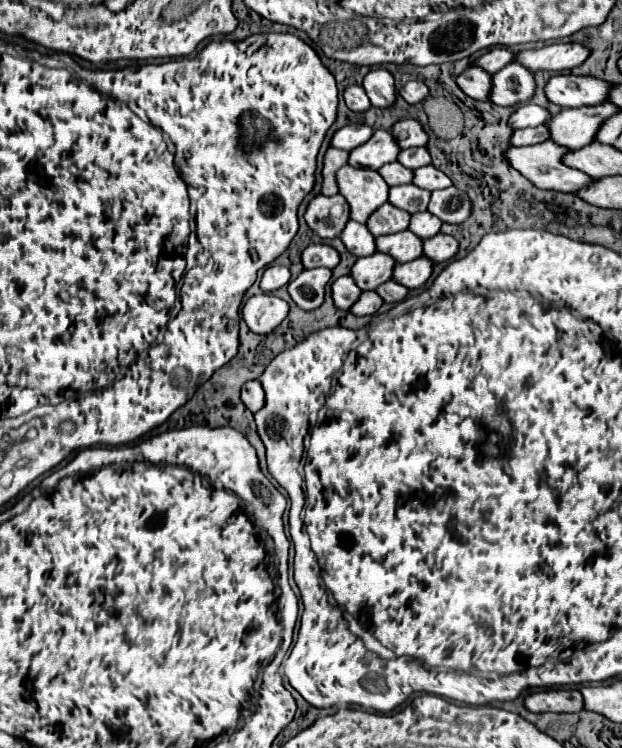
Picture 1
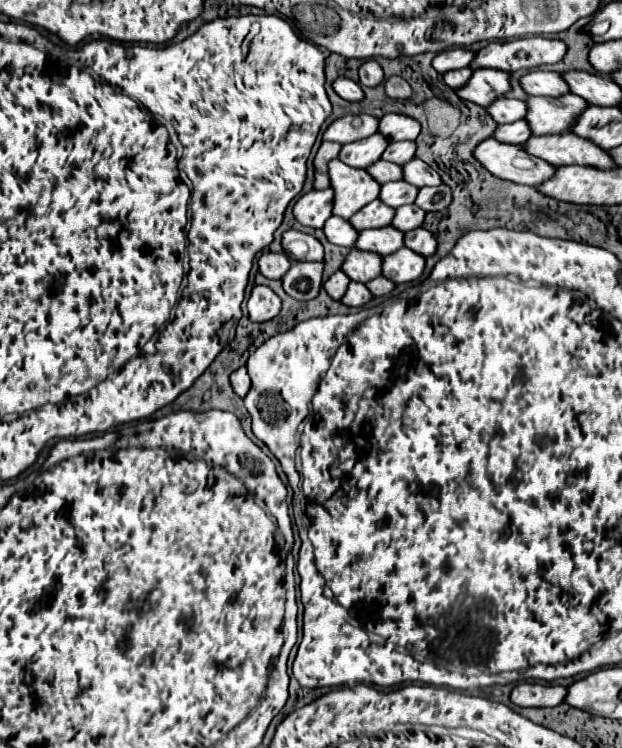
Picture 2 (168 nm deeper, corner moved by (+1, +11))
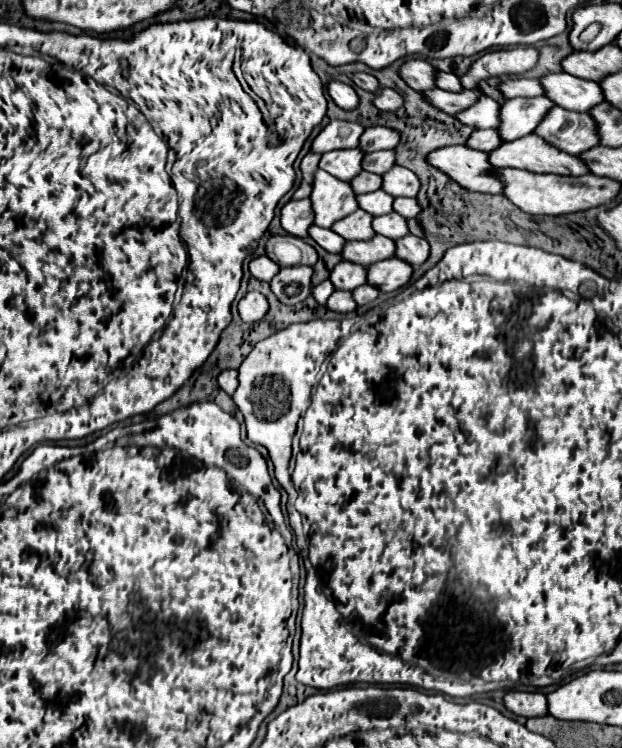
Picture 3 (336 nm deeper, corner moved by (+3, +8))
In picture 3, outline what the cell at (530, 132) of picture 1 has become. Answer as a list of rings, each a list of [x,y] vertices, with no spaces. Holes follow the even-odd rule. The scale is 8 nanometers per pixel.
[[[476,130],[470,134],[470,140],[466,140],[466,144],[468,144],[468,148],[488,152],[488,148],[502,144],[502,140],[496,136],[496,130]]]

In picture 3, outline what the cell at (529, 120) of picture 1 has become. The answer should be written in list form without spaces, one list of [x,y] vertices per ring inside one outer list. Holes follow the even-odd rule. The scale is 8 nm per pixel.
[[[480,96],[472,106],[468,106],[466,110],[460,110],[454,114],[454,118],[464,124],[470,126],[474,130],[480,128],[496,128],[496,112],[498,112],[500,104],[494,102],[488,96]]]

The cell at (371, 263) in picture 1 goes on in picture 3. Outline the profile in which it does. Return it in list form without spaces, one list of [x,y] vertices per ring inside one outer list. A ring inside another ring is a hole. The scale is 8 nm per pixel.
[[[340,262],[330,272],[328,280],[332,282],[332,286],[336,290],[348,290],[348,292],[352,292],[354,288],[358,288],[358,286],[362,286],[366,282],[366,268],[362,268],[358,264]]]

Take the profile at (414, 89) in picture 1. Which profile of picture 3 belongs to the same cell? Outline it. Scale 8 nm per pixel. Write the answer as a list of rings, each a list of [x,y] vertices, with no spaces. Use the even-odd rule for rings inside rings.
[[[384,88],[376,98],[374,98],[374,106],[382,112],[396,112],[402,104],[402,96],[396,90]]]

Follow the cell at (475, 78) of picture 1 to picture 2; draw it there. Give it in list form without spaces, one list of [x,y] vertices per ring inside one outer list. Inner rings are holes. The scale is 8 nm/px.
[[[470,67],[444,73],[444,81],[446,81],[452,89],[460,89],[462,85],[466,85],[466,81],[468,81],[470,77],[472,77],[472,69],[470,69]]]

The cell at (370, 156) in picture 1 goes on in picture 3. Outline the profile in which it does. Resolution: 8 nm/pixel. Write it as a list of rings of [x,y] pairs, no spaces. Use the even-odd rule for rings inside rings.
[[[350,148],[344,152],[328,152],[328,154],[322,154],[318,168],[322,168],[324,172],[332,174],[342,182],[350,182],[362,170],[360,168],[362,156],[364,152],[360,152],[358,148]]]

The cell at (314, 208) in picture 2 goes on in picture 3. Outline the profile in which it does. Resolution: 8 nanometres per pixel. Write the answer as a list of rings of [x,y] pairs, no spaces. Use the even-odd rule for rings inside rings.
[[[290,200],[282,206],[280,210],[280,226],[296,236],[296,238],[306,238],[308,236],[308,226],[312,224],[312,208],[306,200]]]

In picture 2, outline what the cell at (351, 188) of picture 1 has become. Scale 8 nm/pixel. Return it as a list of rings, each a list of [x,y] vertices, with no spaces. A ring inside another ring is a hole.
[[[334,159],[328,165],[328,173],[334,189],[334,215],[338,217],[350,219],[380,195],[380,183],[366,169],[356,169]]]

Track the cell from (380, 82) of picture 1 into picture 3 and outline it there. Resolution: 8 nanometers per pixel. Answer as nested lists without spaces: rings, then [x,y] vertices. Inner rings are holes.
[[[358,72],[358,74],[352,76],[352,82],[354,82],[358,88],[366,90],[366,92],[376,92],[376,90],[378,90],[378,80],[376,80],[372,74]]]

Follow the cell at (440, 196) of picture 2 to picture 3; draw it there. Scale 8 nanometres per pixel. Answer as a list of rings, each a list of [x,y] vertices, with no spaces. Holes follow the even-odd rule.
[[[396,198],[392,202],[392,210],[408,220],[408,218],[414,218],[416,212],[420,212],[420,206],[416,204],[416,198]]]

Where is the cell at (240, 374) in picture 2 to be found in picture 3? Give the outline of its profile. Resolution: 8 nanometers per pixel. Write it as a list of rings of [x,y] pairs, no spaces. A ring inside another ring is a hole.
[[[222,370],[220,374],[218,374],[218,386],[226,392],[226,394],[232,394],[234,390],[236,390],[236,384],[238,384],[238,380],[236,380],[236,376],[238,376],[238,372],[236,370]]]

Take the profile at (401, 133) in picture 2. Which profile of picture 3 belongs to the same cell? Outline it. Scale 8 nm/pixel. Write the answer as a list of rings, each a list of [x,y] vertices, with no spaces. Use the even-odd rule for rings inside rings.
[[[366,128],[360,136],[358,148],[362,152],[374,152],[374,150],[392,150],[398,144],[398,132],[392,132],[392,128]]]

